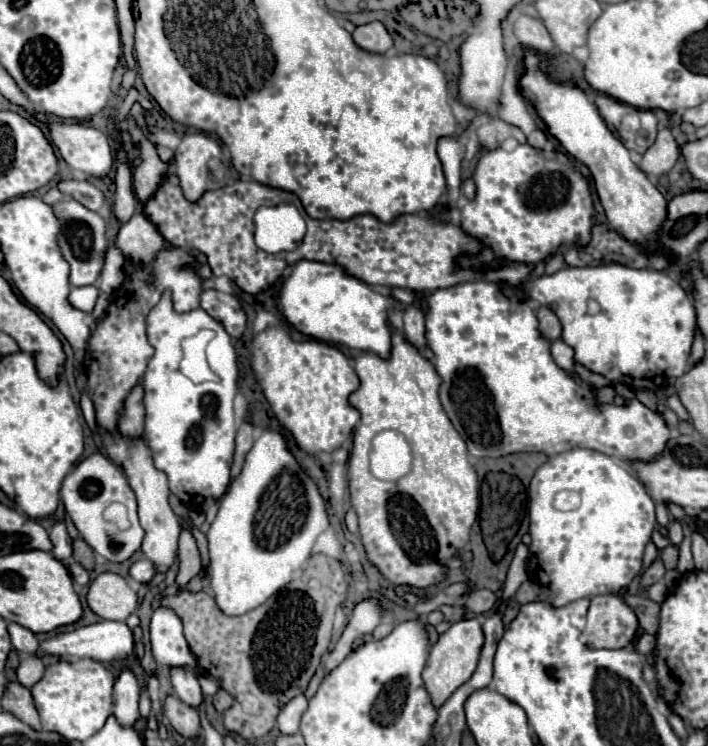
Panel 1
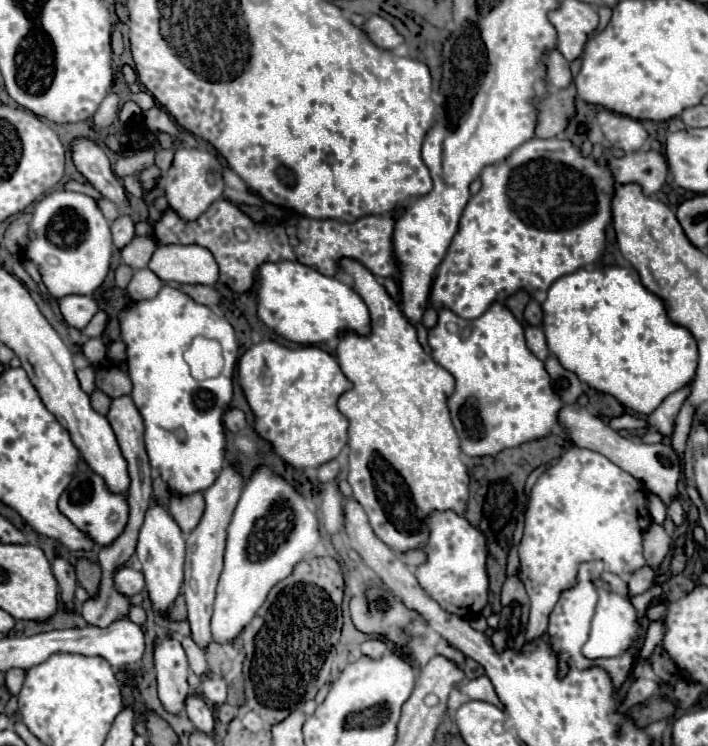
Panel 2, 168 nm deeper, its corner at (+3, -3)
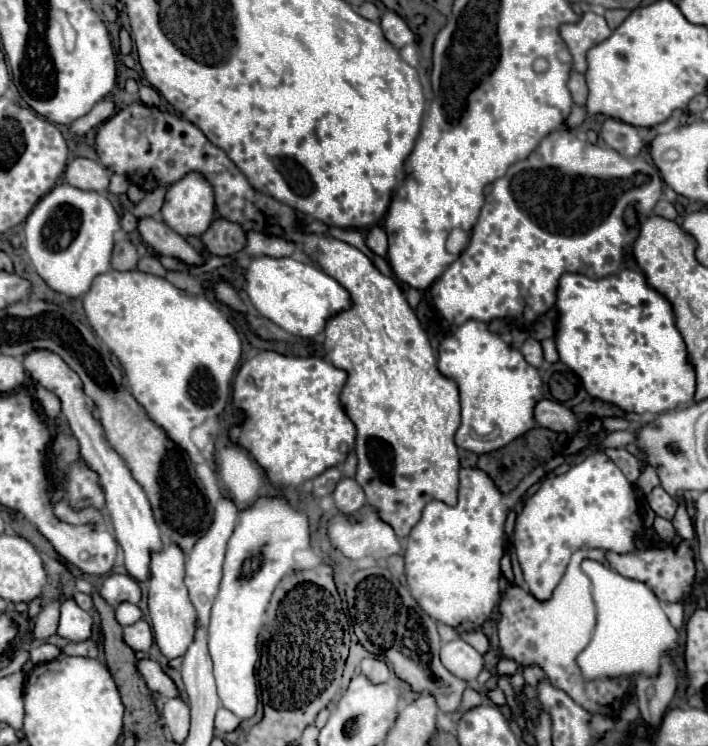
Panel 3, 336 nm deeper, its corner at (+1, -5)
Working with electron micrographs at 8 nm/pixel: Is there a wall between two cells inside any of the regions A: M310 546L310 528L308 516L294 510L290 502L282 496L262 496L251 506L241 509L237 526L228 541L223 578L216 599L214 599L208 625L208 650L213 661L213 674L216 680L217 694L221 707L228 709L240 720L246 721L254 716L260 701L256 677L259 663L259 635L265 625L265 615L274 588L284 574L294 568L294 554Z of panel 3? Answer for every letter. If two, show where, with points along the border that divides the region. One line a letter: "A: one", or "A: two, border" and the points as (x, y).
A: one

